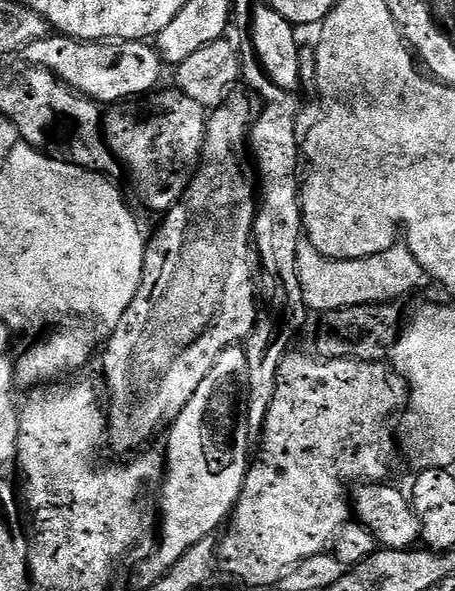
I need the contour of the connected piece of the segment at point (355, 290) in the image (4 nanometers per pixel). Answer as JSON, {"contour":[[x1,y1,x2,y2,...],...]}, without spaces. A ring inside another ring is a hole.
{"contour":[[305,244,297,253,297,263,299,284,303,288,303,298,310,311,328,312,376,302,393,304,401,300,397,298,411,293,423,279,419,260,415,260,413,253,404,244,359,260,325,258,315,247]]}

